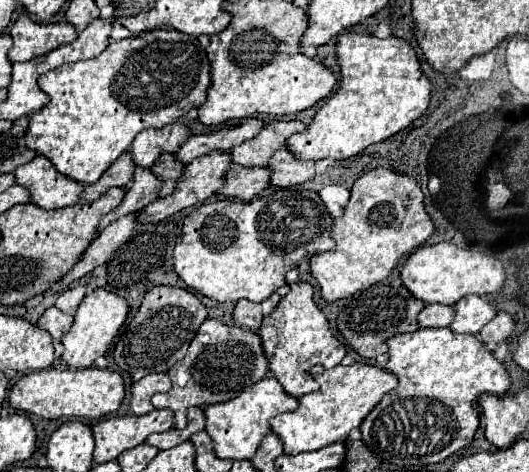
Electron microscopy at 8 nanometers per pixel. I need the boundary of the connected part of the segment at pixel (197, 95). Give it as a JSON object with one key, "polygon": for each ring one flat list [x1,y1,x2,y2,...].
{"polygon":[[153,29,145,35,111,43,99,57,67,63,41,75,39,87,51,97,51,101,39,113,31,115,25,135,27,145,51,159,63,175,89,185,95,183,107,167,111,167,113,161,131,147,137,133,175,123,189,109,201,107,207,101,207,91,211,87,211,63,197,37,173,29]]}

